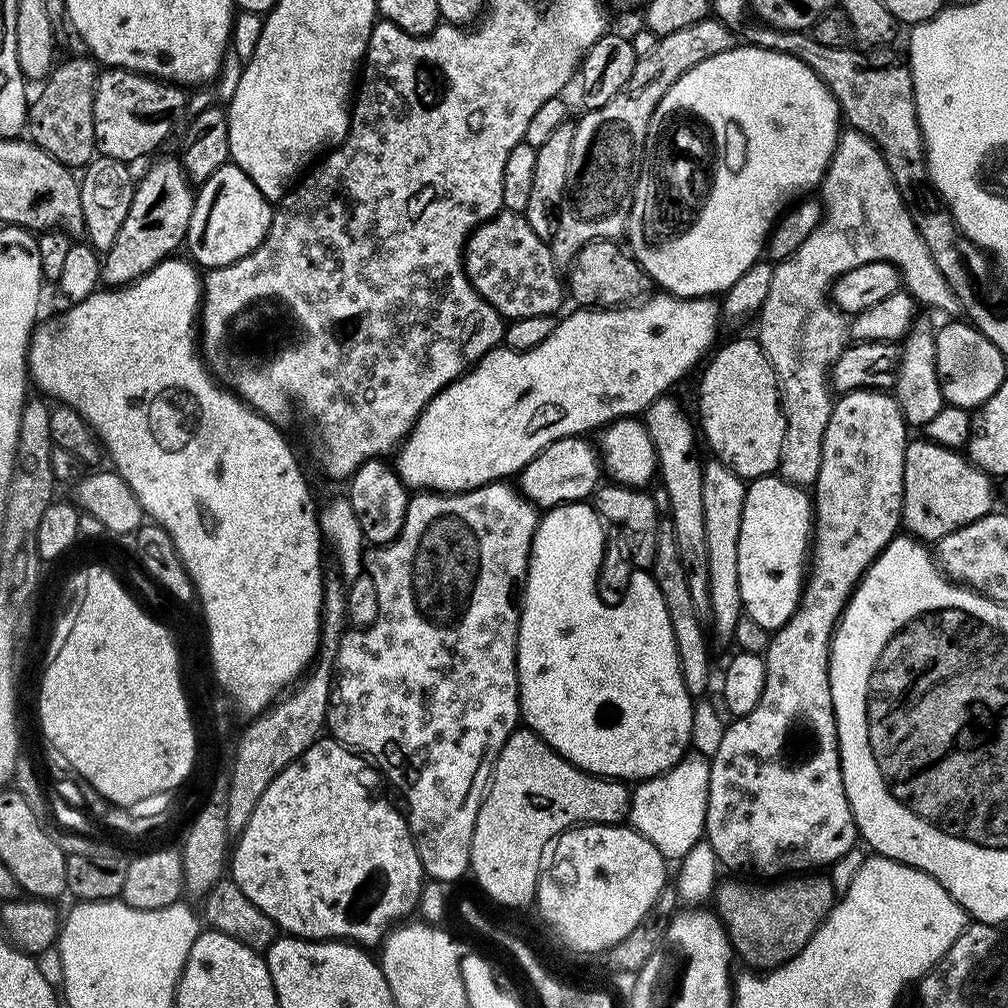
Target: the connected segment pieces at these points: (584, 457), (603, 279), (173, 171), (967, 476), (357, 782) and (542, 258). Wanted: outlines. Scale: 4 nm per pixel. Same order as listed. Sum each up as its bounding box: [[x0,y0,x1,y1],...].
[[518,435,602,509],[566,240,650,310],[100,159,194,286],[901,438,993,544],[230,738,420,950],[464,210,566,321]]

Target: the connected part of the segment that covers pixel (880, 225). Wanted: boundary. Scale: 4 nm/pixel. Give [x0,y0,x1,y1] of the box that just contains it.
[758,130,963,476]

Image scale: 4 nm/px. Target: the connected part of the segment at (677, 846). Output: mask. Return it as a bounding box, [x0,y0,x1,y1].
[627,750,709,862]

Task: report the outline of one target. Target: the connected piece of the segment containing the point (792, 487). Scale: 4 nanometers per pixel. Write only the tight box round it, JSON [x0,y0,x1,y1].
[738,474,814,630]

